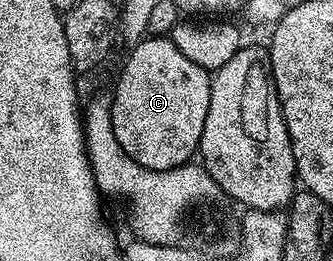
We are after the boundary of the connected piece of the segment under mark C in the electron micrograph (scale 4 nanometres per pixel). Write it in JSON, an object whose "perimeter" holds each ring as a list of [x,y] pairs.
{"perimeter":[[[146,36],[132,47],[129,59],[117,78],[117,87],[111,90],[111,124],[115,124],[115,136],[123,152],[131,156],[143,168],[170,170],[184,166],[198,153],[207,120],[207,108],[211,100],[211,74],[199,64],[187,60],[179,48],[165,36]]]}

